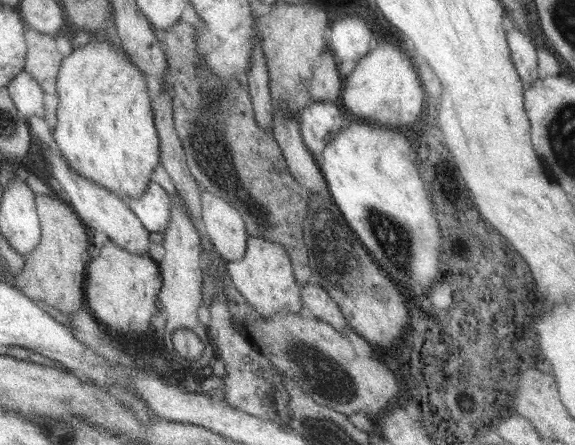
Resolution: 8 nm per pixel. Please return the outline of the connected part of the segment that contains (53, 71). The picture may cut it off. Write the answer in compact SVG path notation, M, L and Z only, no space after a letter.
M27 29L25 40L27 44L25 71L39 82L45 93L57 95L56 81L64 57L57 50L55 37Z

